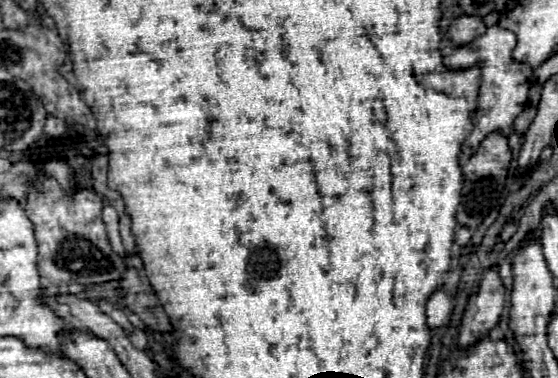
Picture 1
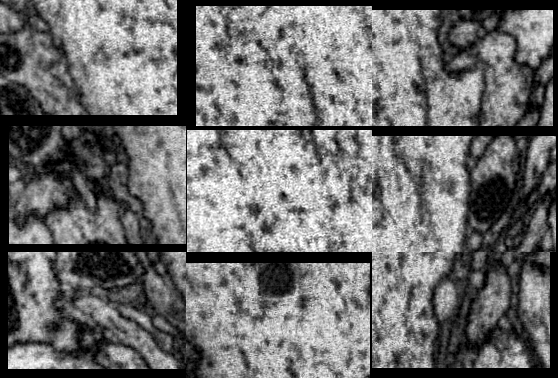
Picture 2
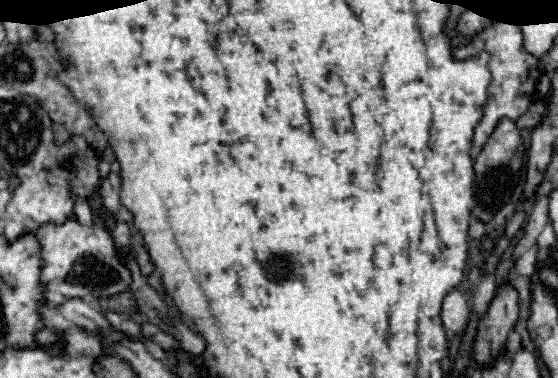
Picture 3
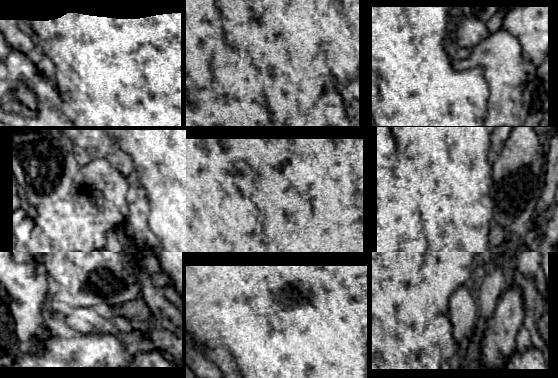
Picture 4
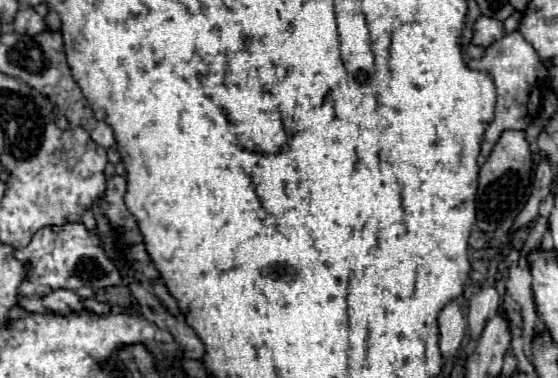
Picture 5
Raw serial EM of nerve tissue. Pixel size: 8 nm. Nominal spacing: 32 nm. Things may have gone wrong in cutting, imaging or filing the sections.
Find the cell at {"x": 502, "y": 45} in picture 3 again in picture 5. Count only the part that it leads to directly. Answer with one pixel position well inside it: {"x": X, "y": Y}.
{"x": 512, "y": 62}

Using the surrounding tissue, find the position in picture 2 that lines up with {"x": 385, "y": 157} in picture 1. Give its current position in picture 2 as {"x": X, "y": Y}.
{"x": 392, "y": 166}

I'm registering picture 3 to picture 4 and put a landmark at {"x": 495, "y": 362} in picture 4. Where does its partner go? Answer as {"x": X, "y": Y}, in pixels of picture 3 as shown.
{"x": 485, "y": 366}

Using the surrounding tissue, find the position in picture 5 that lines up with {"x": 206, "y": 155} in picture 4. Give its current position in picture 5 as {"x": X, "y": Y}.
{"x": 209, "y": 126}

